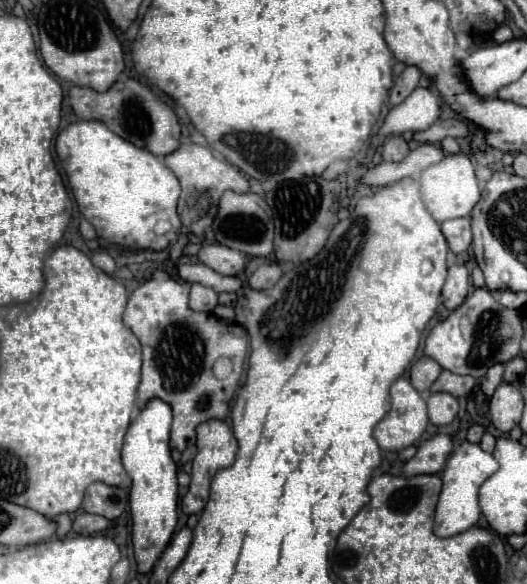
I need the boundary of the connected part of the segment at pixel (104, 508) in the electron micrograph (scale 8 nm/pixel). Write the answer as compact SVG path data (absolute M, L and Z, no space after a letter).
M98 481L86 489L82 507L86 513L102 515L106 519L116 519L126 509L126 503L128 503L128 495L124 489L110 487L110 485Z

